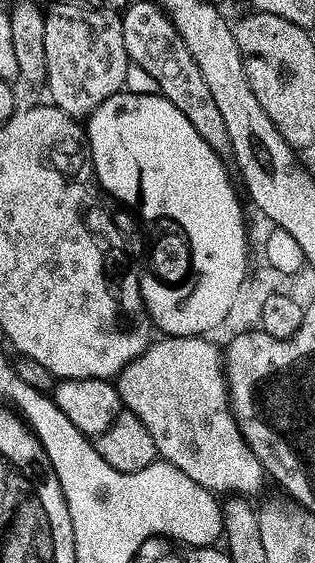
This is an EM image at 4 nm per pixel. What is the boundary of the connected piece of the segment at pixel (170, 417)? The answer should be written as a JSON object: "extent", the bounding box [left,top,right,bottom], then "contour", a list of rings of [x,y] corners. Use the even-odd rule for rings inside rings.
{"extent":[118,336,265,496],"contour":[[[163,336],[160,339],[118,374],[119,399],[123,401],[125,409],[133,412],[133,416],[137,416],[137,420],[149,428],[156,455],[162,461],[173,464],[173,468],[181,468],[181,472],[185,472],[185,476],[189,476],[189,480],[201,488],[210,490],[216,496],[252,496],[257,493],[263,486],[265,471],[235,422],[231,399],[228,398],[224,355],[220,348],[218,350],[207,336]]]}

